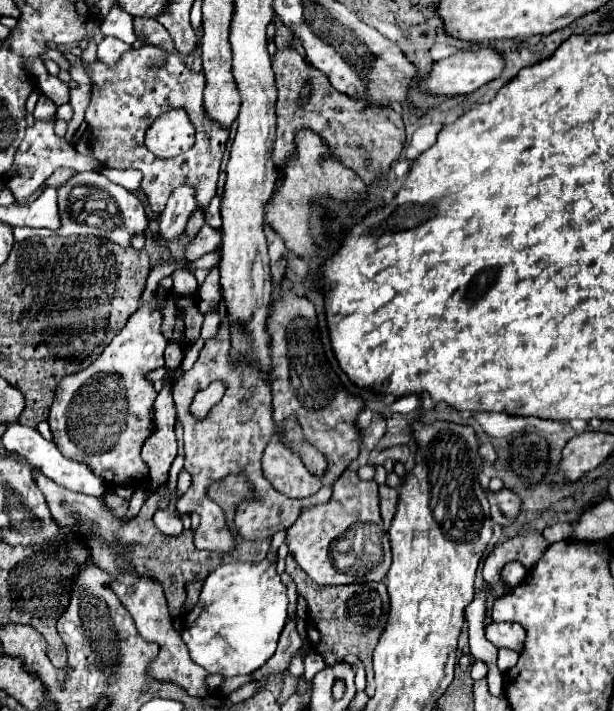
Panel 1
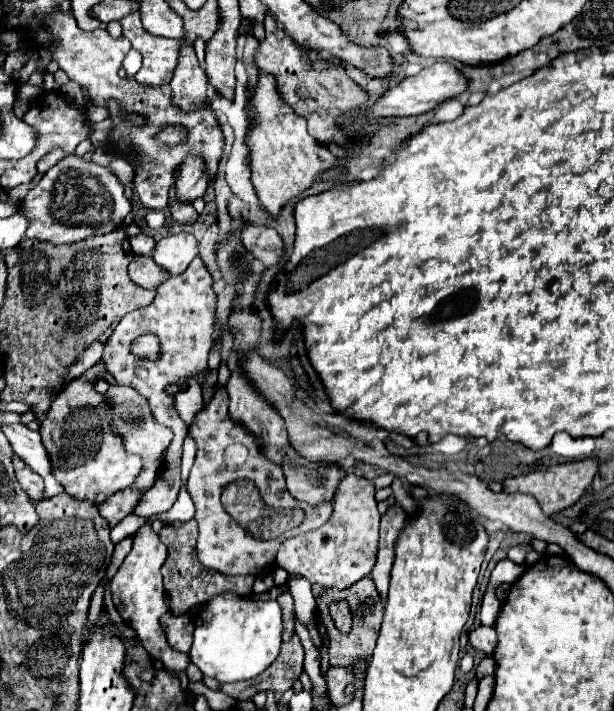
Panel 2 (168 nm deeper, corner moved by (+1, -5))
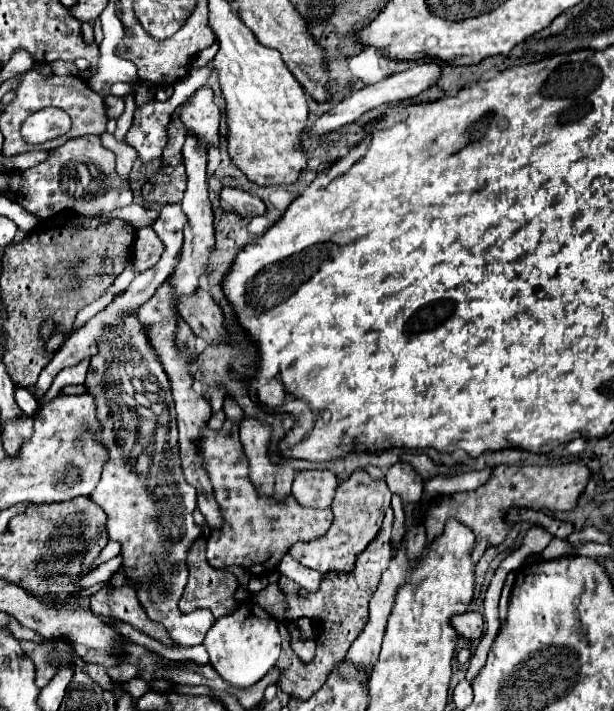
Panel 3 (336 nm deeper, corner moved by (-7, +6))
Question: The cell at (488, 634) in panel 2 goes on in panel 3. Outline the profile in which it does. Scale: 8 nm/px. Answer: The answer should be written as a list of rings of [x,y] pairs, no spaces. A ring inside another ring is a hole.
[[[471,611],[471,613],[463,613],[463,615],[455,615],[451,619],[451,623],[461,637],[467,637],[467,639],[481,639],[483,637],[485,621],[483,621],[483,615],[479,615],[479,613]]]

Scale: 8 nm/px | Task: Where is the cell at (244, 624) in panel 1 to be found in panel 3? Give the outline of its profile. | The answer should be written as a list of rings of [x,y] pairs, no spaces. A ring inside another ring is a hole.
[[[239,605],[233,613],[215,619],[203,641],[217,673],[235,687],[251,687],[257,683],[279,659],[281,633],[279,623],[259,605]]]

